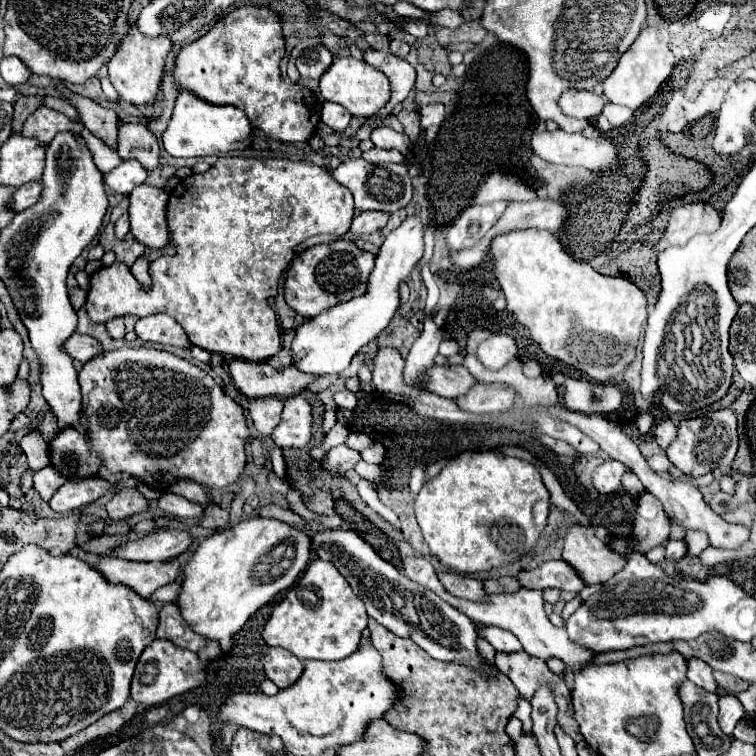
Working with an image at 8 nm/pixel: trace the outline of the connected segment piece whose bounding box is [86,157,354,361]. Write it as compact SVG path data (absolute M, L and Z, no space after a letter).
M218 157L218 161L206 171L206 173L192 173L190 177L182 179L170 193L170 201L168 201L168 227L172 231L172 245L176 247L176 255L174 257L160 257L154 263L150 263L150 277L152 277L152 289L146 293L140 289L138 281L134 279L134 275L130 273L130 269L116 261L110 267L102 267L100 271L96 271L90 277L90 291L88 291L88 315L94 323L108 323L114 317L120 315L136 315L136 317L148 317L148 315L156 315L156 313L168 313L172 315L188 333L188 339L210 351L210 353L228 353L232 357L242 357L248 361L262 361L262 359L270 359L272 355L278 353L280 345L280 329L276 323L276 313L272 311L272 307L268 305L268 297L274 297L278 291L278 281L282 277L282 271L290 265L294 249L306 241L308 237L314 235L344 235L350 229L354 217L354 199L352 193L346 187L340 187L340 183L336 183L332 179L332 175L308 161L290 161L290 159L244 159L244 157Z

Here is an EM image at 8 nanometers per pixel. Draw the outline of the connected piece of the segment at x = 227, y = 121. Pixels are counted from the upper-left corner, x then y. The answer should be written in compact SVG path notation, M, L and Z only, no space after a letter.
M180 91L174 115L162 135L164 149L172 157L208 157L228 151L242 151L252 145L252 125L244 111L232 105L212 105L188 91Z

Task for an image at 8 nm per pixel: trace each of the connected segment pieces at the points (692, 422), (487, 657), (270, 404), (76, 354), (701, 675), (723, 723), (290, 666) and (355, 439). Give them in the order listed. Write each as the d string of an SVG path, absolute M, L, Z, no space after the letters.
M732 409L714 411L708 419L686 419L678 429L678 437L668 447L670 463L686 475L700 477L714 469L730 467L738 449L738 435L736 435L736 415Z
M478 639L476 649L480 651L480 659L484 659L484 663L492 663L492 659L496 655L496 649L486 639Z
M264 397L264 399L252 399L248 413L254 421L254 427L258 429L260 435L270 437L274 431L276 423L280 423L280 413L282 413L282 401L276 397Z
M74 333L68 337L68 341L64 341L64 351L80 363L86 363L96 355L102 355L100 343L94 337L80 335L80 333Z
M690 659L688 661L688 679L694 681L698 687L706 689L706 691L712 691L712 693L718 691L718 685L712 677L712 669L700 659Z
M722 695L720 697L720 715L718 715L718 723L720 723L720 729L732 737L732 731L736 727L736 723L742 719L744 715L744 707L742 703L732 697L732 695Z
M272 647L268 649L268 653L264 655L264 671L268 675L268 679L272 683L278 685L278 689L286 689L290 685L296 683L296 679L300 679L304 665L302 661L298 661L290 651L280 649L280 647Z
M350 430L348 438L345 444L358 452L361 452L365 448L367 448L371 443L373 443L372 439L369 435L361 431Z

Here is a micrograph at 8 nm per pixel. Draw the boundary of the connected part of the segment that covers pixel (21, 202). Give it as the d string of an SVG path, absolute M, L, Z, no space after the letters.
M32 181L32 183L26 183L24 187L16 189L12 193L8 209L14 211L14 213L20 213L20 211L24 211L24 207L34 205L38 201L38 197L40 197L40 187L42 187L40 181Z

